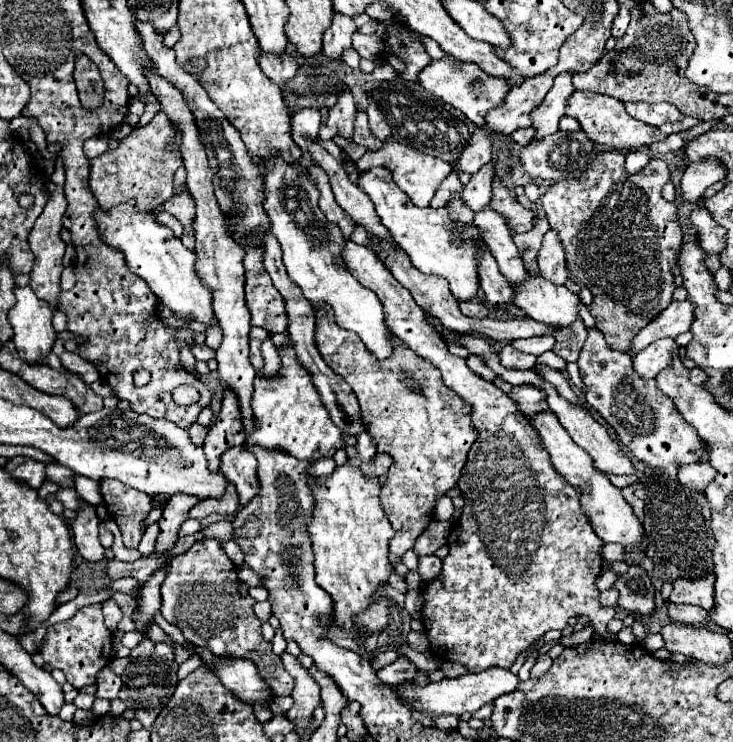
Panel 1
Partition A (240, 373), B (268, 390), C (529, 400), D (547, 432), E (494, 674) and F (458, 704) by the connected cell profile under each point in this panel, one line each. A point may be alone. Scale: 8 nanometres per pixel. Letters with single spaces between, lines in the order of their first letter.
A
B
C
D
E F

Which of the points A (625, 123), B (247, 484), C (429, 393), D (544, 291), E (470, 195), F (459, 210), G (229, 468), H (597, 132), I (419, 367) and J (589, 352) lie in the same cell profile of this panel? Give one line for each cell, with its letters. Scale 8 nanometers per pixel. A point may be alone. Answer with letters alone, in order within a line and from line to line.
A H
B G
C I
D
E
F
J

